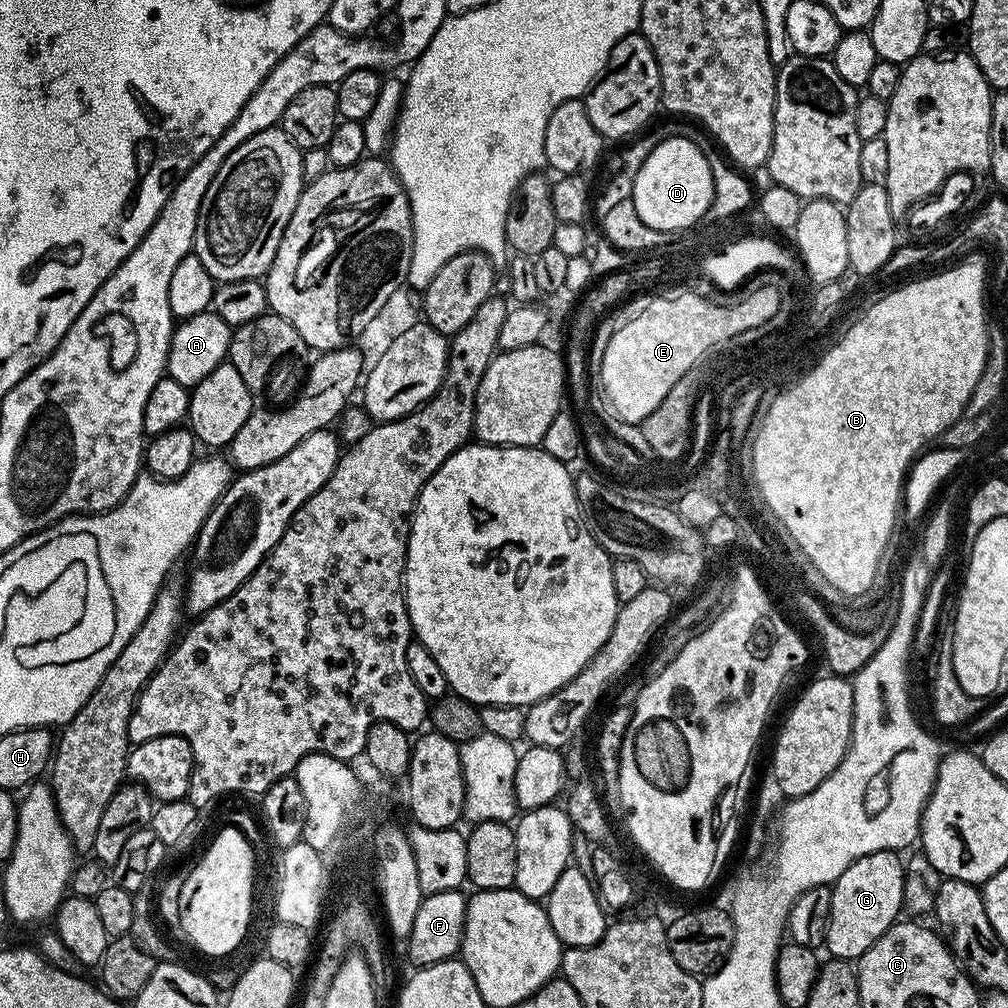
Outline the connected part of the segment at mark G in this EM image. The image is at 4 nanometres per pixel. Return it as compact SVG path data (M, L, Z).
M896 852L866 854L855 860L838 877L835 884L831 885L832 901L830 902L830 918L828 919L826 937L826 949L828 948L827 955L829 957L838 960L859 961L860 955L866 950L870 950L870 946L874 946L874 942L878 942L878 938L882 938L882 934L886 934L886 930L897 923L899 916L896 915L901 915L904 907L902 890L904 889L905 865L905 861L899 860L898 857Z

